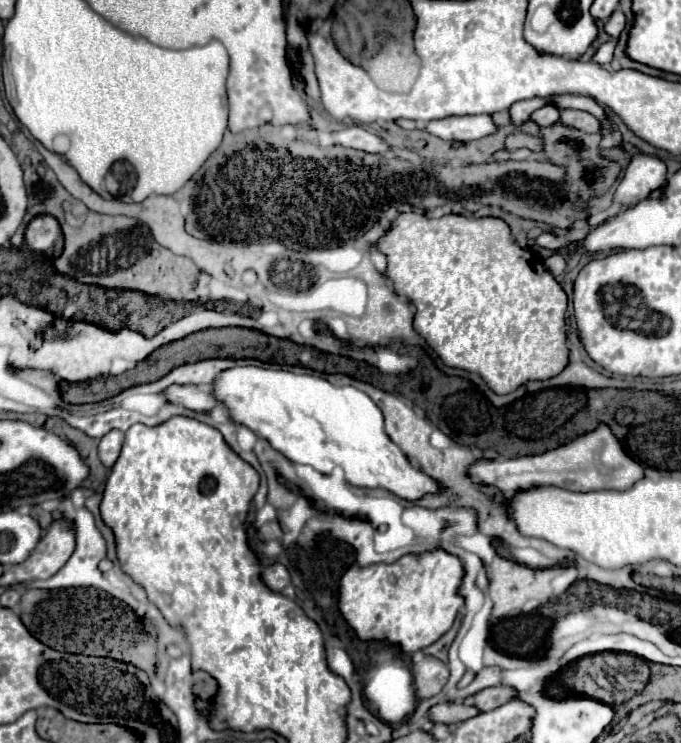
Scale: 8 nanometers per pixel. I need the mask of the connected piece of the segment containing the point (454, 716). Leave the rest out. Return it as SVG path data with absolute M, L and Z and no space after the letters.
M443 702L429 708L431 722L443 722L443 724L457 724L471 716L479 714L471 702L467 704L455 704L455 702Z

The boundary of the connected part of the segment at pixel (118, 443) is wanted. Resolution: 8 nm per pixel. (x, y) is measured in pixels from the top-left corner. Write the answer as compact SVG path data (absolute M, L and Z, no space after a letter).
M111 430L109 434L105 434L99 442L99 458L103 462L103 466L111 468L115 464L115 460L119 458L123 446L123 432L121 430Z

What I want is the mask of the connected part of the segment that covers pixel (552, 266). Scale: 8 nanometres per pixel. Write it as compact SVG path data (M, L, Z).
M553 254L553 256L549 256L549 258L545 260L545 266L551 270L553 276L559 276L559 274L563 274L563 270L565 270L565 258L563 258L561 254Z

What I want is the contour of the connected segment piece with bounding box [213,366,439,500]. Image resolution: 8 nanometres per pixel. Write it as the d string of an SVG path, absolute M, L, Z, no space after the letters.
M235 366L217 374L213 396L235 424L257 432L295 464L309 464L321 474L331 474L339 466L349 484L385 488L405 500L417 500L439 488L433 478L409 464L399 446L385 434L379 406L355 386L335 386L325 378L287 370Z

